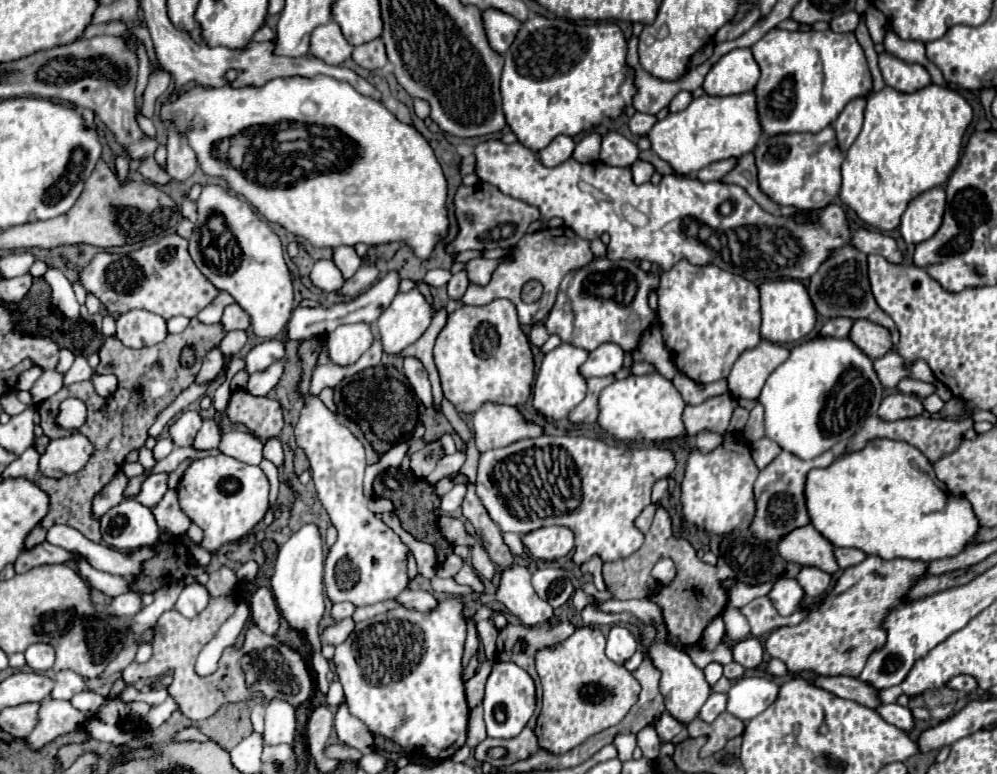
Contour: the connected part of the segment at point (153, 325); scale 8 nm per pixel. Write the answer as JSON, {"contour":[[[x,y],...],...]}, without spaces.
{"contour":[[[131,310],[117,318],[117,338],[127,348],[155,346],[167,336],[167,324],[157,314],[145,310]]]}

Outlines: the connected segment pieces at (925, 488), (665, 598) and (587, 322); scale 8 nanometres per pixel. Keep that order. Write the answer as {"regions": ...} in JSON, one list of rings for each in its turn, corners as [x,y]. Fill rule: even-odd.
{"regions":[[[[887,438],[871,440],[863,450],[835,458],[827,470],[811,470],[807,476],[807,510],[815,530],[833,546],[859,548],[865,554],[875,554],[885,560],[905,558],[931,562],[953,558],[977,544],[977,532],[981,528],[969,500],[951,496],[945,482],[935,478],[933,466],[915,446]]],[[[663,508],[657,510],[651,528],[645,534],[645,544],[631,558],[625,558],[619,562],[603,562],[603,582],[605,582],[607,590],[611,592],[611,596],[617,600],[647,598],[647,600],[655,602],[663,612],[667,632],[671,636],[675,636],[683,648],[687,648],[689,644],[699,646],[707,624],[713,618],[717,618],[721,614],[721,610],[727,606],[729,592],[723,586],[723,582],[729,578],[737,578],[737,574],[731,570],[731,566],[727,566],[727,564],[711,566],[711,564],[701,562],[695,556],[691,544],[685,538],[673,534],[671,518]],[[661,558],[671,558],[675,564],[675,570],[677,570],[675,578],[669,584],[661,584],[651,576],[655,562]]],[[[593,258],[587,266],[567,274],[561,282],[557,302],[545,320],[549,334],[557,334],[563,342],[595,350],[605,342],[619,344],[623,352],[631,352],[641,334],[651,328],[653,312],[647,304],[649,292],[659,286],[659,274],[643,272],[635,262]]]]}

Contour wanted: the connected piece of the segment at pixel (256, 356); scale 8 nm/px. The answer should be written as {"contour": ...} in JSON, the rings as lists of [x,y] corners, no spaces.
{"contour":[[[265,340],[257,346],[253,346],[247,354],[245,354],[245,372],[253,374],[257,370],[265,370],[269,368],[273,362],[281,360],[283,356],[283,342],[281,340]]]}

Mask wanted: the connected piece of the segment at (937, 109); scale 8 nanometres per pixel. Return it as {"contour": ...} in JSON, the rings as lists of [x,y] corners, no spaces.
{"contour":[[[929,84],[927,88],[917,90],[913,94],[903,94],[893,90],[891,86],[885,86],[883,90],[869,96],[863,118],[863,128],[847,150],[845,160],[841,164],[843,184],[839,190],[839,198],[841,204],[855,210],[855,214],[869,226],[883,232],[893,232],[899,226],[901,214],[913,198],[917,198],[925,190],[943,186],[947,182],[949,174],[959,162],[961,140],[973,118],[973,112],[959,92],[937,84]]]}

